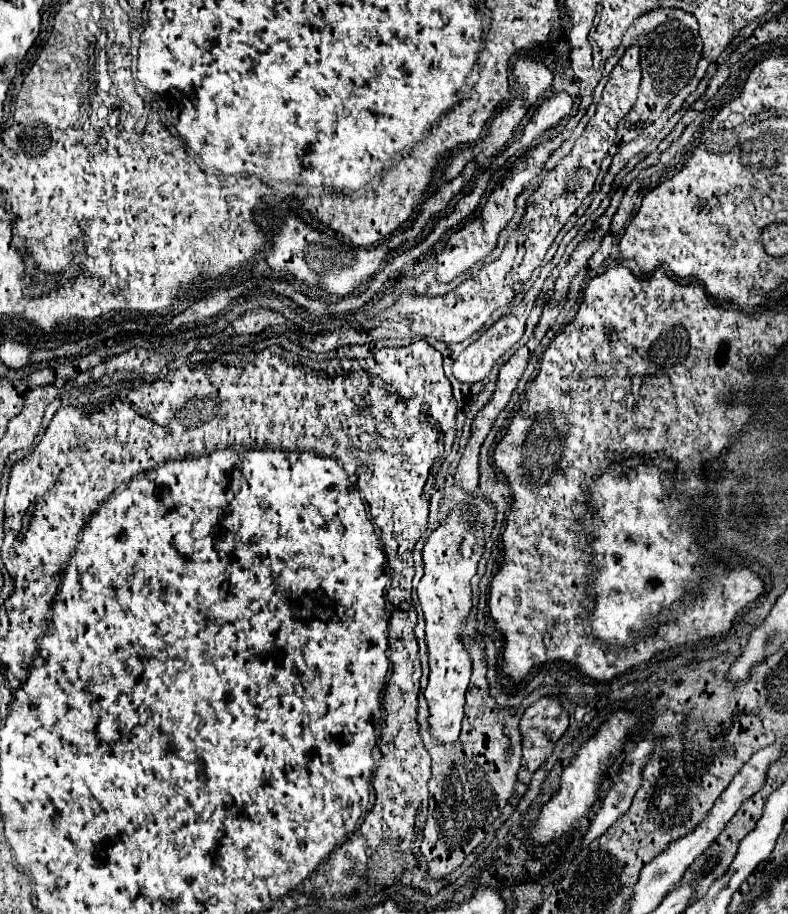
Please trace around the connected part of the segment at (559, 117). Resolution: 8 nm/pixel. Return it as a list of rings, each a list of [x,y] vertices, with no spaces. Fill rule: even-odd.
[[[556,92],[550,98],[546,98],[536,114],[530,118],[530,122],[524,128],[522,138],[516,142],[518,148],[526,148],[528,144],[532,144],[536,138],[540,138],[546,130],[558,126],[566,116],[572,114],[574,108],[574,100],[566,94],[566,92]]]

